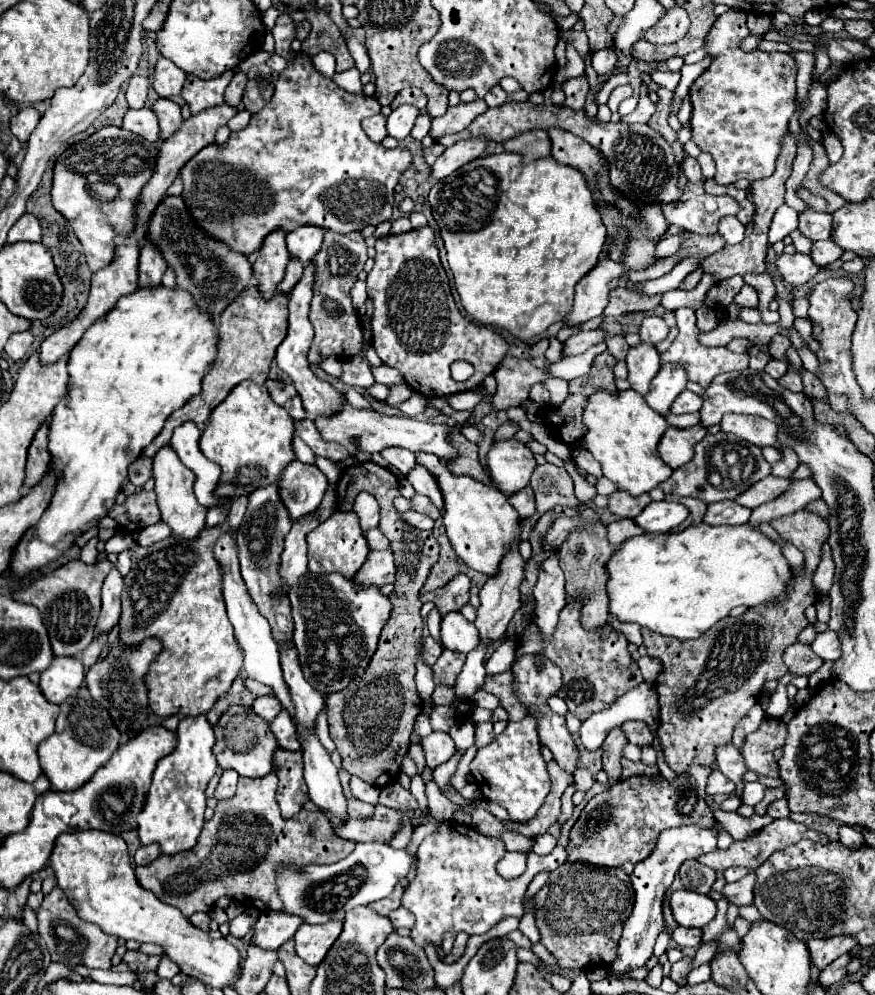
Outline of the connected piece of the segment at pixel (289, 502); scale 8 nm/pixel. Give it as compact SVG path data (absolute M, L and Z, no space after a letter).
M293 460L279 478L281 484L281 500L289 508L291 520L313 512L327 490L325 474L313 466Z

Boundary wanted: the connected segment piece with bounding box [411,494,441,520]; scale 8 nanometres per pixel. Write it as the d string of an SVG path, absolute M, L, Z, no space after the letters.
M415 494L415 496L411 498L411 504L413 504L413 510L417 510L417 512L421 512L421 514L427 514L427 516L431 516L433 520L441 518L441 510L435 508L435 504L433 504L427 496Z

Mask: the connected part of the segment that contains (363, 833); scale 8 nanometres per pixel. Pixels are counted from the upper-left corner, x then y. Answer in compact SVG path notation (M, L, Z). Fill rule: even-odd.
M375 806L371 818L347 818L343 820L335 832L343 840L359 842L391 842L391 838L403 826L403 812L389 806Z

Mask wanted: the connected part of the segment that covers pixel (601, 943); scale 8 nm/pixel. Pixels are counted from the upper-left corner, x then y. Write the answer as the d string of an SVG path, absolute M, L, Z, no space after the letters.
M561 864L557 870L551 872L549 882L537 892L537 928L541 932L541 944L557 958L561 968L595 968L595 966L609 966L615 960L617 942L623 930L623 922L629 918L629 912L633 908L633 886L629 876L623 872L623 868L593 868L591 864Z

